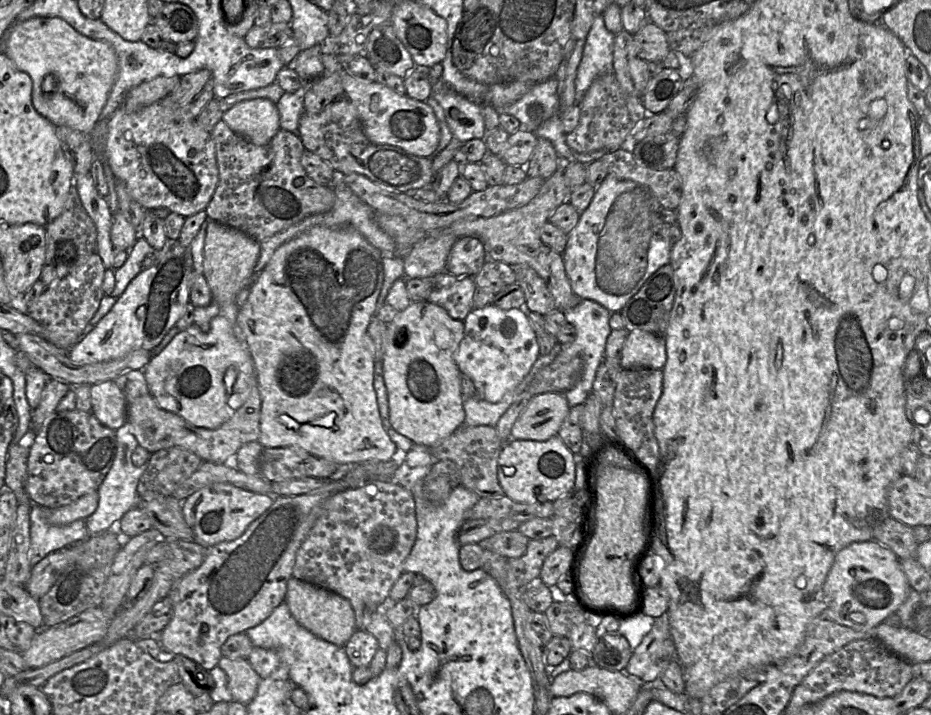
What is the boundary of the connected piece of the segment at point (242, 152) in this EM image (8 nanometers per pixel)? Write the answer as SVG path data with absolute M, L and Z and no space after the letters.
M220 120L212 129L211 136L215 144L219 181L205 212L213 221L244 232L261 242L308 216L328 212L334 206L333 187L317 184L309 178L301 164L305 147L299 135L280 129L268 144L257 146L233 132Z

